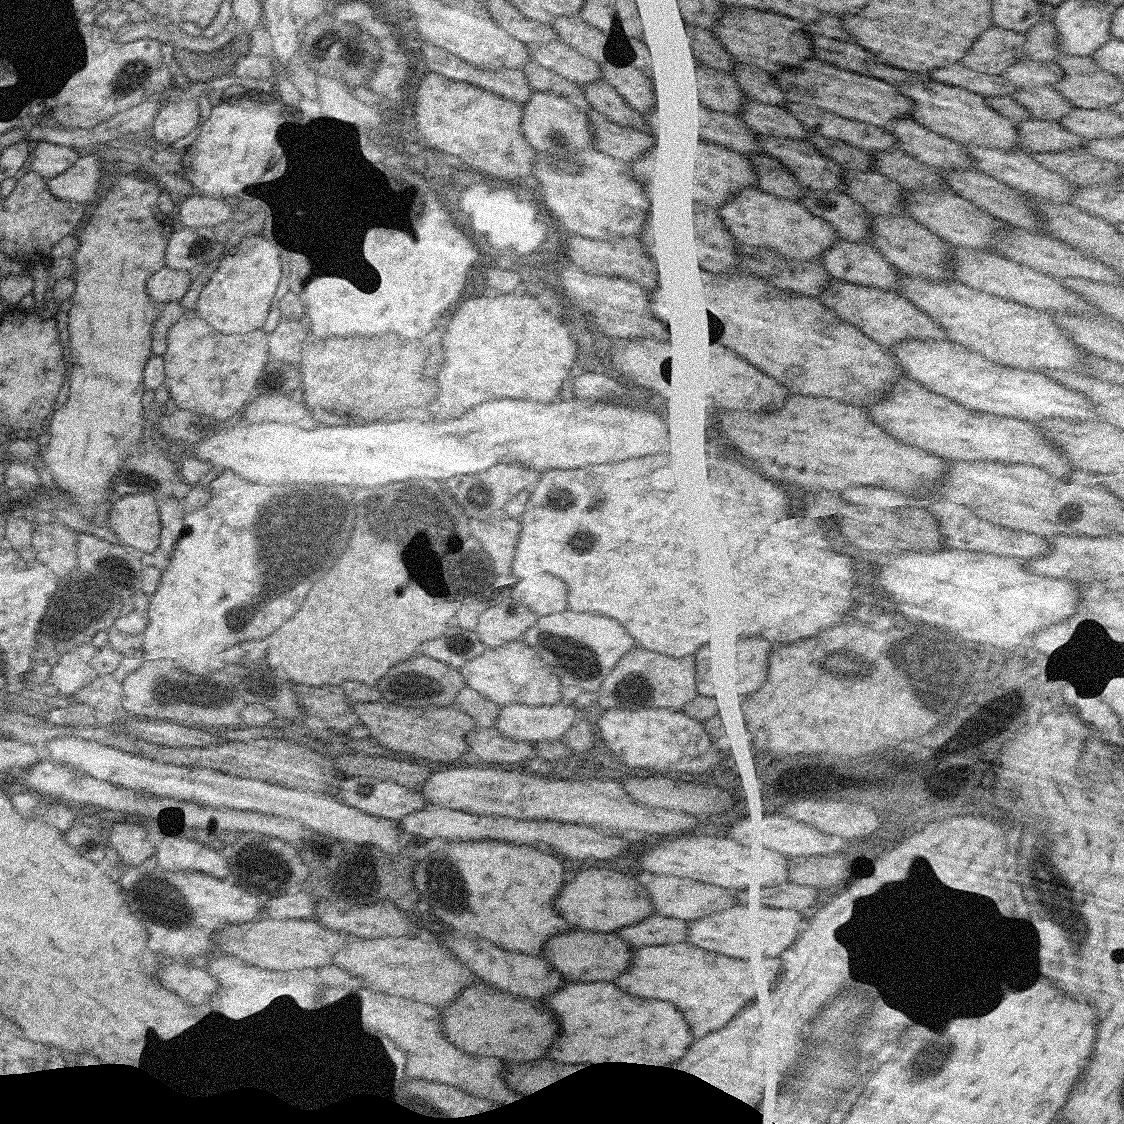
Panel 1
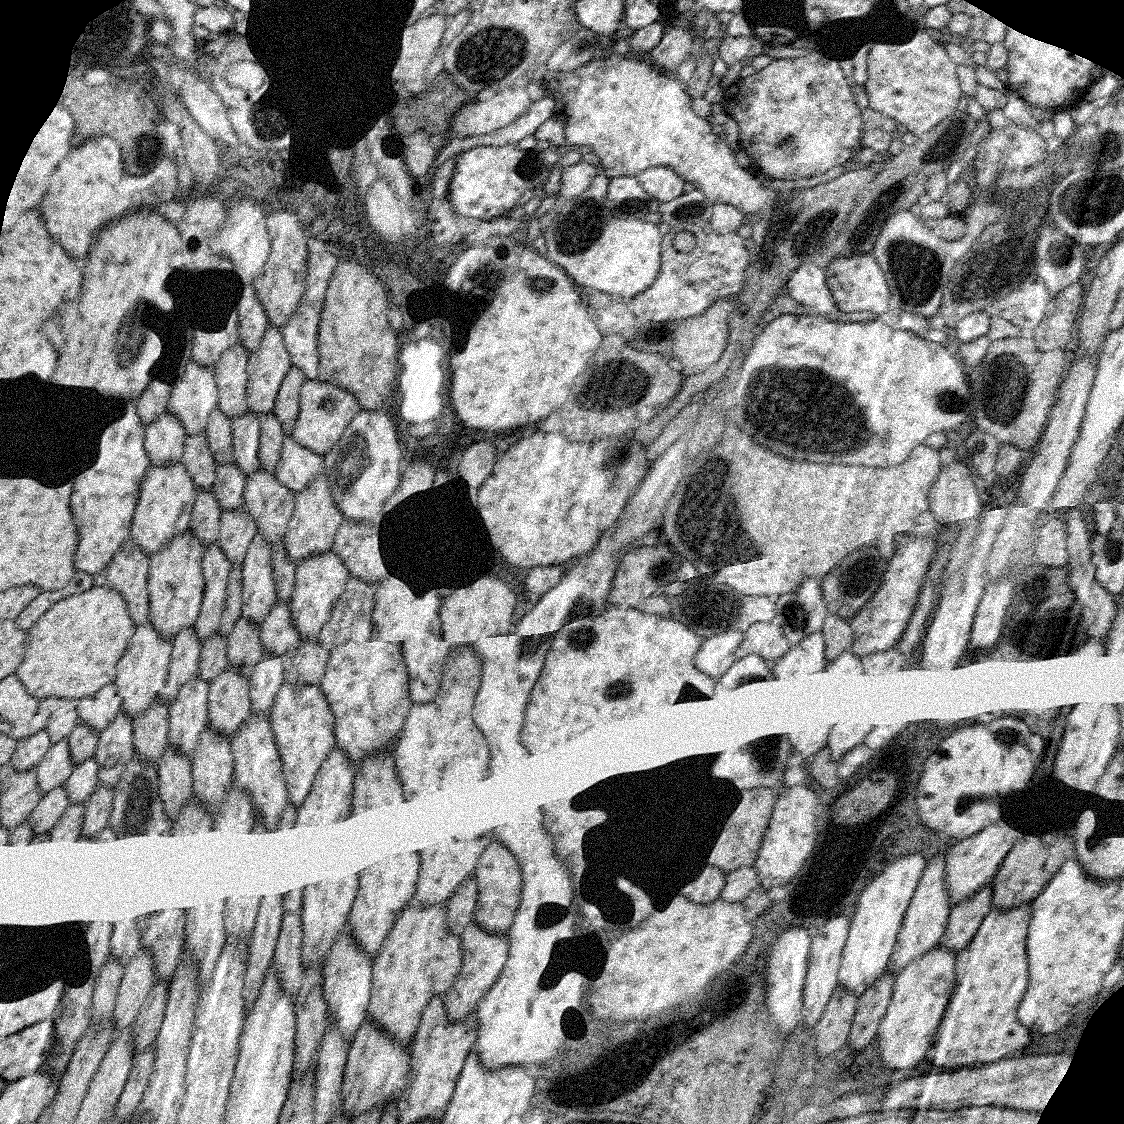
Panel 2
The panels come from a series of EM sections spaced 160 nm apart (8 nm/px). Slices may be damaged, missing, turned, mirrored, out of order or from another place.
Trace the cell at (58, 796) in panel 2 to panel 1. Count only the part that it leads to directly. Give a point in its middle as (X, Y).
(1089, 122)

